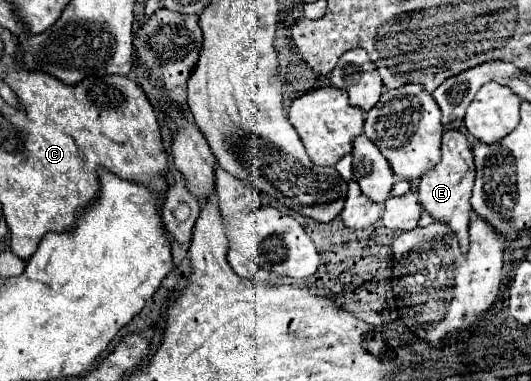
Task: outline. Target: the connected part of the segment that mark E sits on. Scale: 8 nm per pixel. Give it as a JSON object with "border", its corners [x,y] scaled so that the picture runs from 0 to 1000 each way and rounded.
{"border":[[[846,339],[834,349],[831,370],[831,396],[834,412],[831,423],[804,449],[789,470],[789,528],[793,538],[823,575],[823,580],[842,580],[846,596],[861,612],[864,638],[872,648],[872,664],[879,659],[879,591],[883,591],[883,559],[887,559],[887,496],[891,496],[891,470],[895,470],[895,433],[891,433],[891,407],[887,407],[887,375],[876,349],[861,339]]]}

